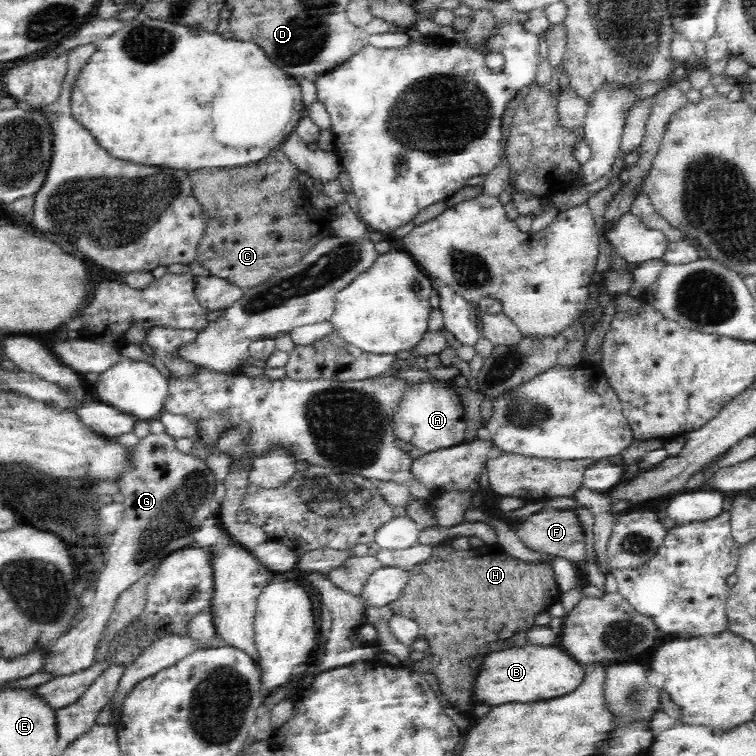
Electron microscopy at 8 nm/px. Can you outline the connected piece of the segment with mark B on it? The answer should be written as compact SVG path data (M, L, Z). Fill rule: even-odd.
M534 646L508 648L486 656L484 666L474 684L474 700L492 707L516 702L538 702L557 698L574 692L585 678L585 669L580 667L564 649L558 646Z

